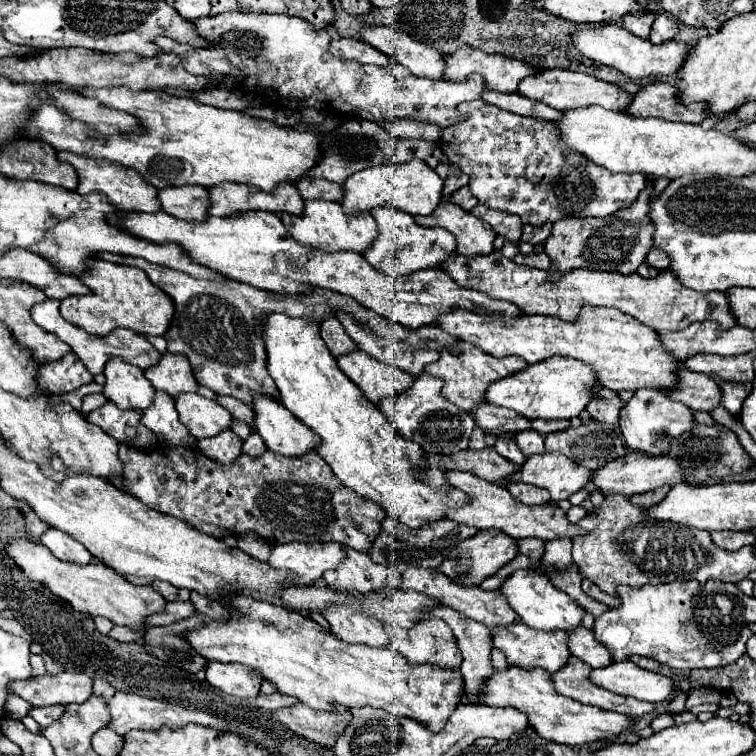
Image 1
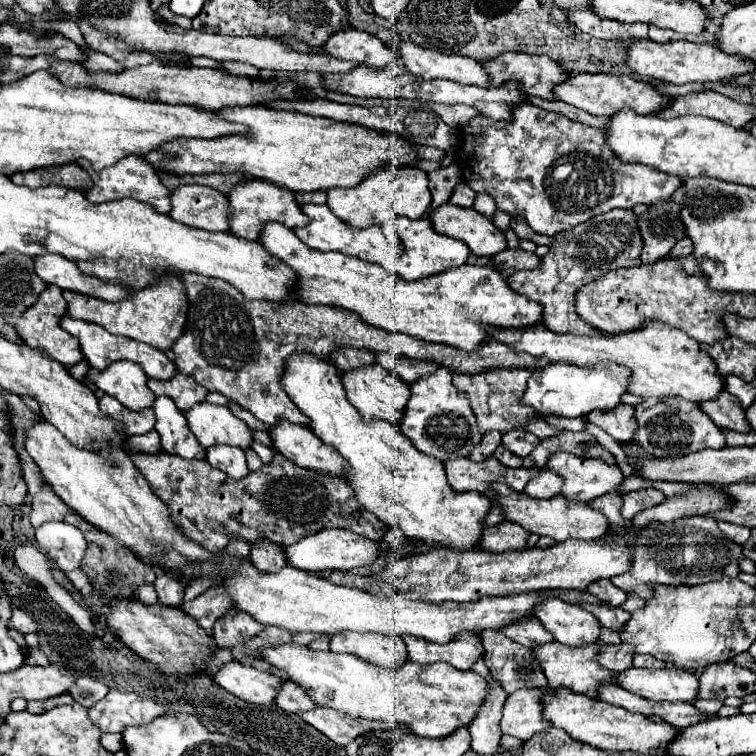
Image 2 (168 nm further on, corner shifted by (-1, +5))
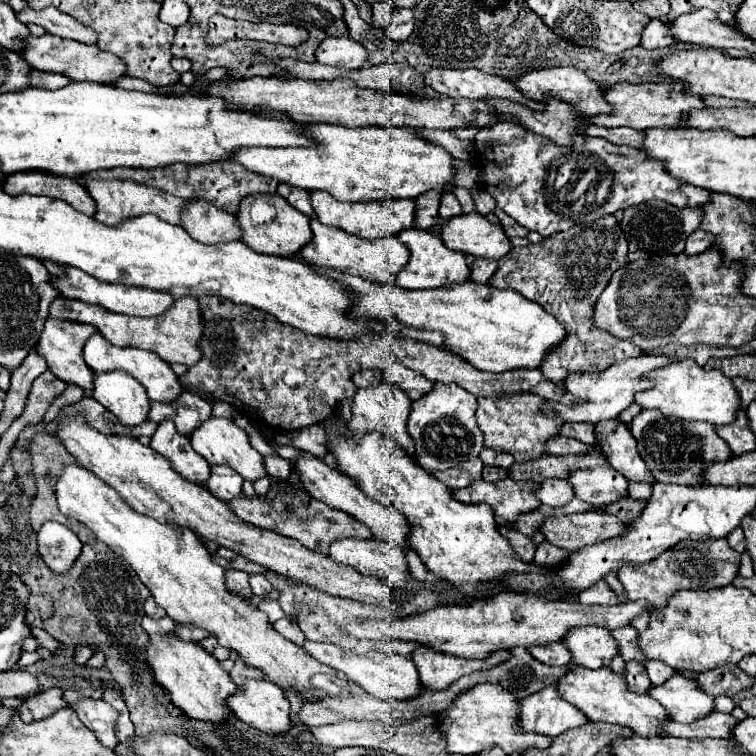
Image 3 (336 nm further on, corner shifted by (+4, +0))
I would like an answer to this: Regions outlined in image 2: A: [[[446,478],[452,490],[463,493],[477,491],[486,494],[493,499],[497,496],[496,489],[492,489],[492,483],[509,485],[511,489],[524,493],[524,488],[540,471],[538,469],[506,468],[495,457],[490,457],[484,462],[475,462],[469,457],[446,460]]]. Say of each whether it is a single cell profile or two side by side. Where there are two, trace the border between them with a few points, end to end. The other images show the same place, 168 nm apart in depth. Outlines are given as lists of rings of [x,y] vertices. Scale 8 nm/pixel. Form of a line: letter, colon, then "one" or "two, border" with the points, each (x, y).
A: one

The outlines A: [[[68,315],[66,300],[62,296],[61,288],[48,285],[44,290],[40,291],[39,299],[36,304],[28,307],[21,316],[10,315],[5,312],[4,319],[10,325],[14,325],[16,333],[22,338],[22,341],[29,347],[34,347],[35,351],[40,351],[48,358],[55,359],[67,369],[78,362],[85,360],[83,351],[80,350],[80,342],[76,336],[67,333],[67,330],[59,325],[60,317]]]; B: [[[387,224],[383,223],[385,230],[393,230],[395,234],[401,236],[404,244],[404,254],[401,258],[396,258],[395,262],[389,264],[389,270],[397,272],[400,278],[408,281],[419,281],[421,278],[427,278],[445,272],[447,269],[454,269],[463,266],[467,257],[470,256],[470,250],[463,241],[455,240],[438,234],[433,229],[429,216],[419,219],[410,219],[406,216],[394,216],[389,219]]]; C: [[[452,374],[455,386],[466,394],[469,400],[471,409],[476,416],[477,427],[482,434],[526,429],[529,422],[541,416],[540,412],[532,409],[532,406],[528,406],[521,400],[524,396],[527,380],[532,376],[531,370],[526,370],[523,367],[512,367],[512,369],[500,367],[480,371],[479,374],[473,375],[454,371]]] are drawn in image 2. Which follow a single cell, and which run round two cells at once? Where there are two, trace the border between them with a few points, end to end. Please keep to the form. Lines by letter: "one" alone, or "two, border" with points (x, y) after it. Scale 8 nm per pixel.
A: one
B: one
C: one

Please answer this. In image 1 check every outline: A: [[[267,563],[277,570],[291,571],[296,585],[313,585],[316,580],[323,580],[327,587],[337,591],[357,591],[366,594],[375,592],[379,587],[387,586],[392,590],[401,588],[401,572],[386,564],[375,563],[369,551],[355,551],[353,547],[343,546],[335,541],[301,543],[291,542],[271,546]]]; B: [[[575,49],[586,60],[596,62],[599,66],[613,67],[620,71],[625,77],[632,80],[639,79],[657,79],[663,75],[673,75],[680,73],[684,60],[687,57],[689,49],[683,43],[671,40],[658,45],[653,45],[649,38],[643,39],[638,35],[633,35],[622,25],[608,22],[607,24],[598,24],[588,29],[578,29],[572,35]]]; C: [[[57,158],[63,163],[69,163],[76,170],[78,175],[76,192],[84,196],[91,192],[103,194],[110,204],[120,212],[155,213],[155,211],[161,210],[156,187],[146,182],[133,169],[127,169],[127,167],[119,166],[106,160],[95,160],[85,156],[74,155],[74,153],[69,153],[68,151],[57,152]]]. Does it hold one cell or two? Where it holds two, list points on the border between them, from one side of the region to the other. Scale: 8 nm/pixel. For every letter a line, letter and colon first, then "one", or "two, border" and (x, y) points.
A: two, border (343, 546), (344, 555), (341, 560), (335, 566), (328, 569), (321, 576), (321, 579)
B: one
C: one

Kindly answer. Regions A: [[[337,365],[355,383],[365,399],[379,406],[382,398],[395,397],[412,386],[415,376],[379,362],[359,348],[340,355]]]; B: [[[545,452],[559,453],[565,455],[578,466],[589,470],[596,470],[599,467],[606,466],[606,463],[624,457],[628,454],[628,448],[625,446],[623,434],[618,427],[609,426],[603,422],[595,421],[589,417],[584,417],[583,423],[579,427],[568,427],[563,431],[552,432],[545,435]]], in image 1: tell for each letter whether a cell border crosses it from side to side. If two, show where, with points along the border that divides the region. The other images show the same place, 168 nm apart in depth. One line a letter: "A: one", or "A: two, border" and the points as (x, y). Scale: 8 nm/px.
A: one
B: one

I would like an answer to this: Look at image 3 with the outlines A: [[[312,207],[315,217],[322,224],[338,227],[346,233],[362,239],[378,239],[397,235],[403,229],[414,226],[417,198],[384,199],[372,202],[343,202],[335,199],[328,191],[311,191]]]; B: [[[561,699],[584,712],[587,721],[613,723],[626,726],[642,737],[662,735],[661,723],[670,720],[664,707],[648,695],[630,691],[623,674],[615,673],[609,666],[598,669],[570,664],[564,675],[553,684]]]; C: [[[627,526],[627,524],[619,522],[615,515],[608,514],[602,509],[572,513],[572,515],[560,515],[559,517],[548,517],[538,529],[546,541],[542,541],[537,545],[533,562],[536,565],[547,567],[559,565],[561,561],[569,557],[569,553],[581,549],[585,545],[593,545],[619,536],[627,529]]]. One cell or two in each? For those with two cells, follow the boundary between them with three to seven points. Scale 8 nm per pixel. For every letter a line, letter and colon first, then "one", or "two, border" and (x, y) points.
A: one
B: one
C: two, border (546, 542), (565, 548), (569, 552)

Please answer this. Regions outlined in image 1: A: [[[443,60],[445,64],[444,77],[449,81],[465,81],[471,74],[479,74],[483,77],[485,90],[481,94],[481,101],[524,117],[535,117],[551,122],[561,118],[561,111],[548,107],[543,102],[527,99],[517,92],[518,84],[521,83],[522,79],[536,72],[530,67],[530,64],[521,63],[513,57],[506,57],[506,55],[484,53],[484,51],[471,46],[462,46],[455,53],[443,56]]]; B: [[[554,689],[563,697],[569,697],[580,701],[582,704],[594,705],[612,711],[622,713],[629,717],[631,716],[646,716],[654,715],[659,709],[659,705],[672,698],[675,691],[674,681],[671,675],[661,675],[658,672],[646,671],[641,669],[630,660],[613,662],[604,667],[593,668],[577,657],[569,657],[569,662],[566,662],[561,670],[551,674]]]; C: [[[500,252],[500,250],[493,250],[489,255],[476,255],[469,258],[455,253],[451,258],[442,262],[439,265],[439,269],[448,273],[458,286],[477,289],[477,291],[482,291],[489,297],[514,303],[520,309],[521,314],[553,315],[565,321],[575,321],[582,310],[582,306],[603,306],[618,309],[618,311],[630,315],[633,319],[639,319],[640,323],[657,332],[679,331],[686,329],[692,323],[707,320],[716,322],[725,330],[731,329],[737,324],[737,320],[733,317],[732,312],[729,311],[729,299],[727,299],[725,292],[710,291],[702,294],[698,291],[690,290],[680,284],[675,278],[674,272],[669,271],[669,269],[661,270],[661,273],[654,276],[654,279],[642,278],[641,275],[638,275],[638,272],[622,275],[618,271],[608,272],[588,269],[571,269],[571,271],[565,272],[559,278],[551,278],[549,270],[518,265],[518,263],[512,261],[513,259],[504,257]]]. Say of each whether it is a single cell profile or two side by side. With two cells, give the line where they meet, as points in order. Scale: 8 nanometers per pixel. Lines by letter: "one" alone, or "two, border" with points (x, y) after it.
A: two, border (485, 90), (493, 89), (507, 93), (516, 92)
B: two, border (593, 668), (588, 678), (594, 684), (615, 694), (631, 696), (658, 705)
C: one

